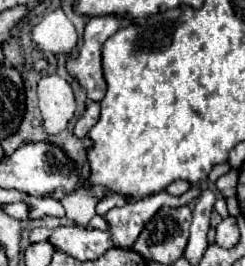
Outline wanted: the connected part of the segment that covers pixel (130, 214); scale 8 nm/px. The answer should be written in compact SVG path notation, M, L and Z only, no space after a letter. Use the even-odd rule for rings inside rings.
M191 186L183 196L171 196L165 190L151 194L141 200L131 200L121 208L111 208L103 218L109 224L113 244L117 248L133 248L135 238L141 234L143 226L153 218L161 206L185 206L201 194L199 188Z

